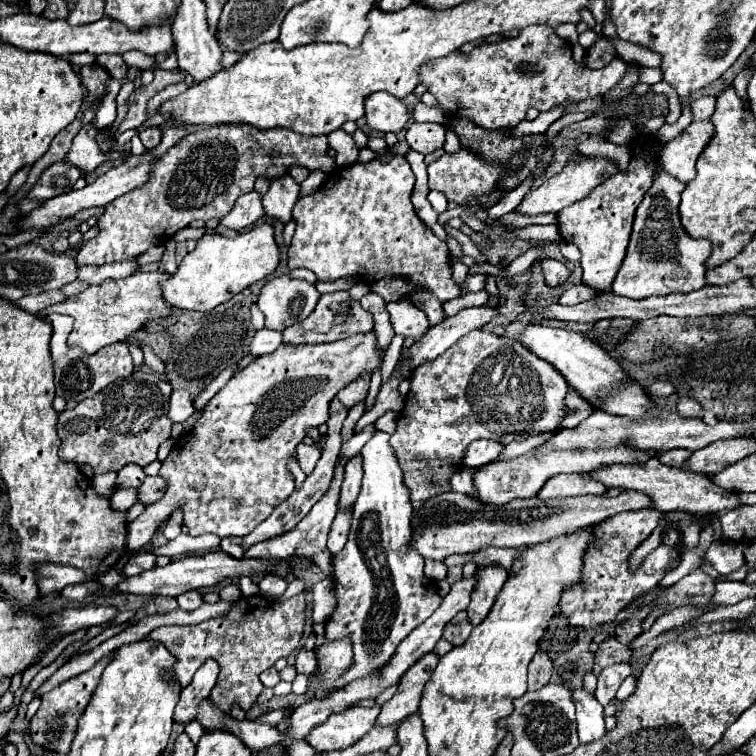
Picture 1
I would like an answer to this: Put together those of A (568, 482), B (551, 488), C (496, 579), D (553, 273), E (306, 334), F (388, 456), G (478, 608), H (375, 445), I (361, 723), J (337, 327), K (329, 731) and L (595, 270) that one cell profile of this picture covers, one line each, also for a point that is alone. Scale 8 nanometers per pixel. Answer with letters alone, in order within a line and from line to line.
A B
C G
D
E J
F H
I K
L

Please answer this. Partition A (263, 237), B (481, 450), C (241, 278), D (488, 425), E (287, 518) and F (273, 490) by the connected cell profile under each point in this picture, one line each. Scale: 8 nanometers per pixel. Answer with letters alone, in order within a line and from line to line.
A C
B
D
E
F

